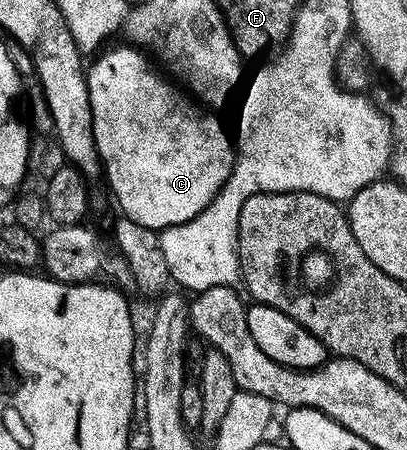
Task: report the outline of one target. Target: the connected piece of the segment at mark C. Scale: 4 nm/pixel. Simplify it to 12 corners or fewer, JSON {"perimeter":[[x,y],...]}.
{"perimeter":[[143,50],[93,58],[98,157],[121,216],[188,223],[232,171],[218,118]]}

